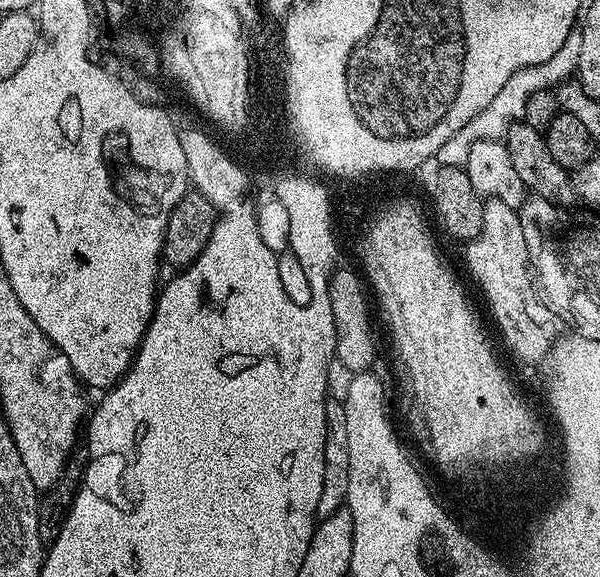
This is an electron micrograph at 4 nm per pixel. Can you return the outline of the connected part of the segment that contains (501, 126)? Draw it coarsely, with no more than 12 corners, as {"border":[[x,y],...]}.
{"border":[[580,32],[546,65],[522,70],[443,147],[442,166],[464,166],[477,141],[504,138],[532,97],[574,74]]}

